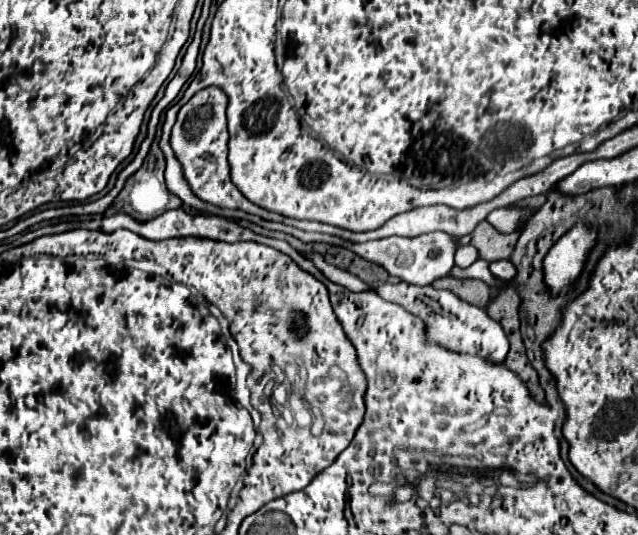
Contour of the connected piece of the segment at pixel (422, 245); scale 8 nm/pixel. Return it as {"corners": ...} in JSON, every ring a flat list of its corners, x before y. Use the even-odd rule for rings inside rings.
{"corners":[[257,218,255,224,263,226,263,228,269,228,269,230,279,230,279,232,287,232,303,242,327,242,327,244,333,244,333,246,345,246,349,250,353,250,355,254,359,254,361,258,365,260,371,260,375,264,383,264,385,270,391,274,391,276,397,276,409,284,419,284,419,286,425,286,425,284,431,284,433,280,437,278,443,278,451,272,451,268,455,266,453,262,453,256,455,256,455,250,459,248,459,238,455,236,449,236,445,232,431,232,431,234,421,234,421,236,415,236,415,238,401,238,401,236,391,236,391,238,381,238,381,240,371,240,371,242,365,242,365,244,355,244,355,242,347,242,343,238,337,238,337,236,329,236,329,234,315,234,315,232,303,232,303,230,297,230,293,226,285,226,285,224,275,224,275,222,267,222,263,218]]}

